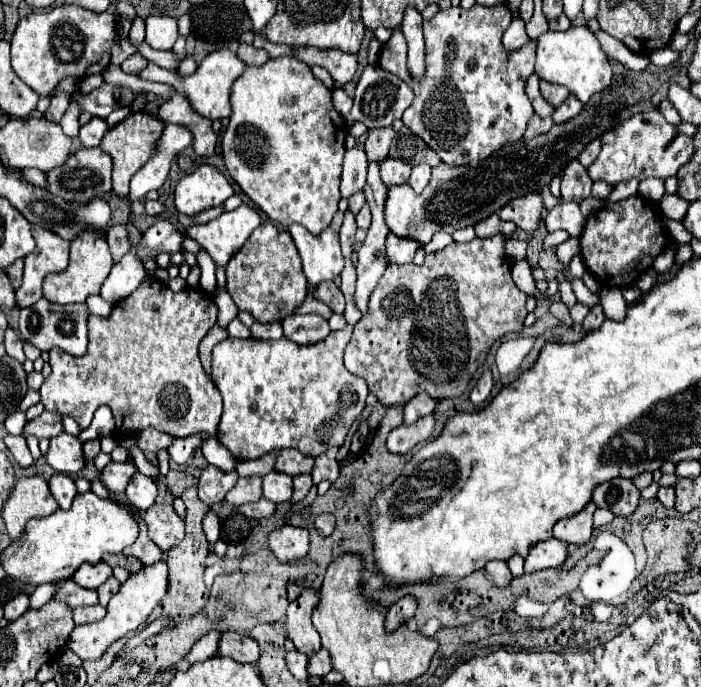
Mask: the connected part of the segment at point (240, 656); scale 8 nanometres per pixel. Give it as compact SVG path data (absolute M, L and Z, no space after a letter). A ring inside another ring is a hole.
M227 630L219 638L217 654L219 656L231 656L237 662L251 662L253 664L259 658L259 644L245 634Z

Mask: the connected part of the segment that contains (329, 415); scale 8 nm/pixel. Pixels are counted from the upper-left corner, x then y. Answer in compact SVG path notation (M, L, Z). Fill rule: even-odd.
M351 326L331 332L325 340L299 346L287 338L279 340L239 340L225 338L213 348L211 378L223 396L223 416L217 440L237 460L257 460L277 448L295 448L307 456L319 456L329 448L339 448L351 424L357 420L367 400L367 382L343 366L343 350L351 340Z

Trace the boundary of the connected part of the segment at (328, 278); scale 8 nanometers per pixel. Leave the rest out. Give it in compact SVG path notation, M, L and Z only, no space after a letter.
M299 224L289 226L289 232L299 250L307 282L311 286L319 286L321 282L335 282L343 270L343 254L337 234L327 228L319 236L311 236Z

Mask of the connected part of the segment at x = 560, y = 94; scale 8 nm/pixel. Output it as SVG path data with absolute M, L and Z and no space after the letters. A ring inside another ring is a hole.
M541 82L541 96L543 96L553 108L557 108L557 106L561 106L561 104L567 100L569 90L563 88L563 86L551 84L551 82Z

